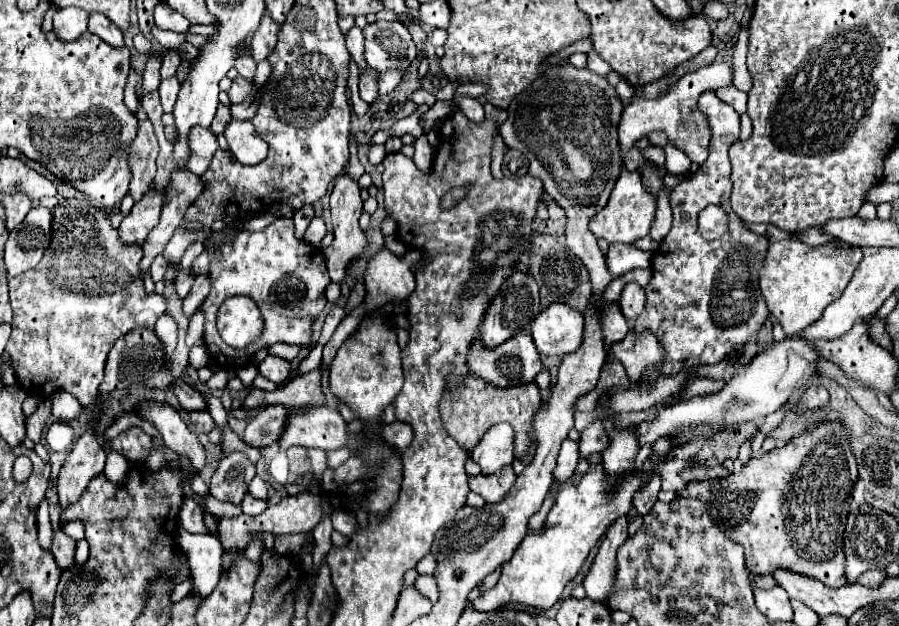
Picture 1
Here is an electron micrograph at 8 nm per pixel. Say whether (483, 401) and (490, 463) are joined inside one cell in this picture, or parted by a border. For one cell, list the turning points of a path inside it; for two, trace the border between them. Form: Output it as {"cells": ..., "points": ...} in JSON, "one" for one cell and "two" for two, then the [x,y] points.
{"cells":"two","points":[[470,452],[493,425],[505,422],[514,431],[514,458]]}

